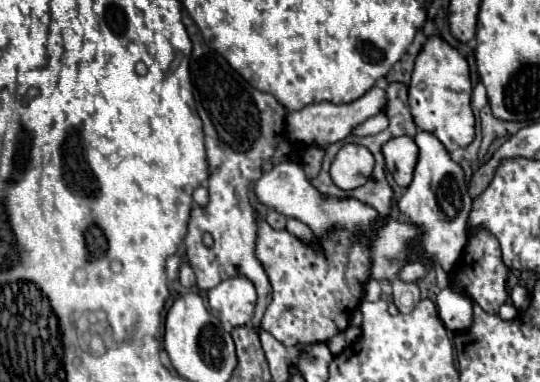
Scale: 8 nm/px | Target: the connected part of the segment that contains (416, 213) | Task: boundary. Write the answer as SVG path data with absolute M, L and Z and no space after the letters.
M419 131L413 141L419 147L419 159L415 165L413 181L399 199L399 209L411 223L423 229L419 251L441 263L445 271L451 271L467 243L467 219L471 213L471 197L467 193L465 173L461 165L451 159L445 145L441 145L441 141L437 141L433 133Z

